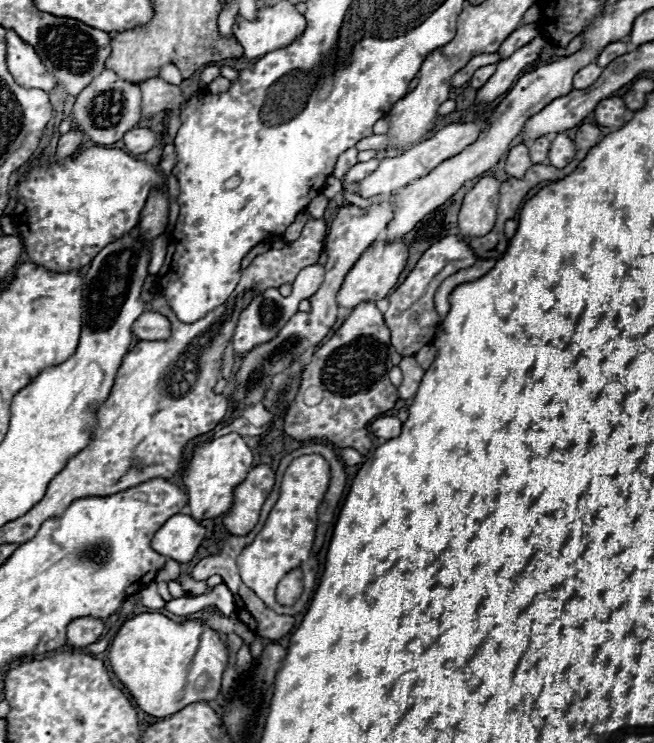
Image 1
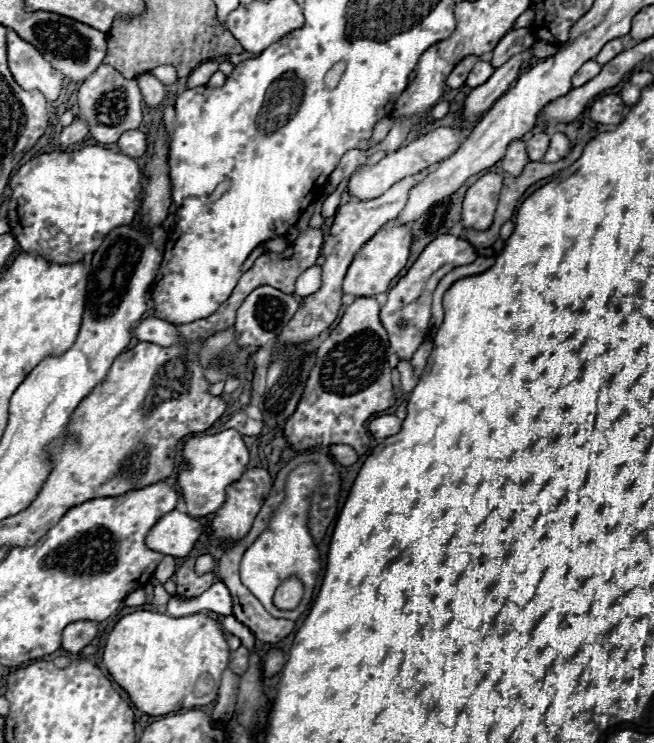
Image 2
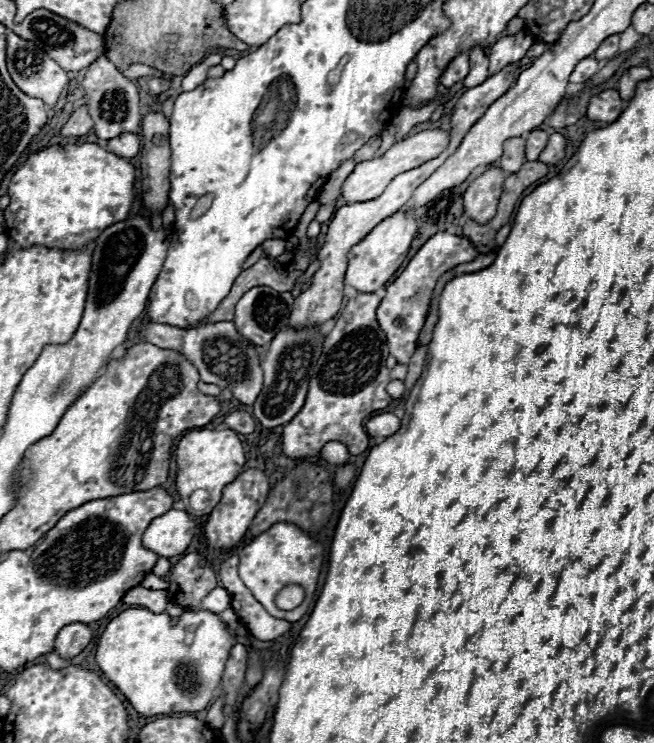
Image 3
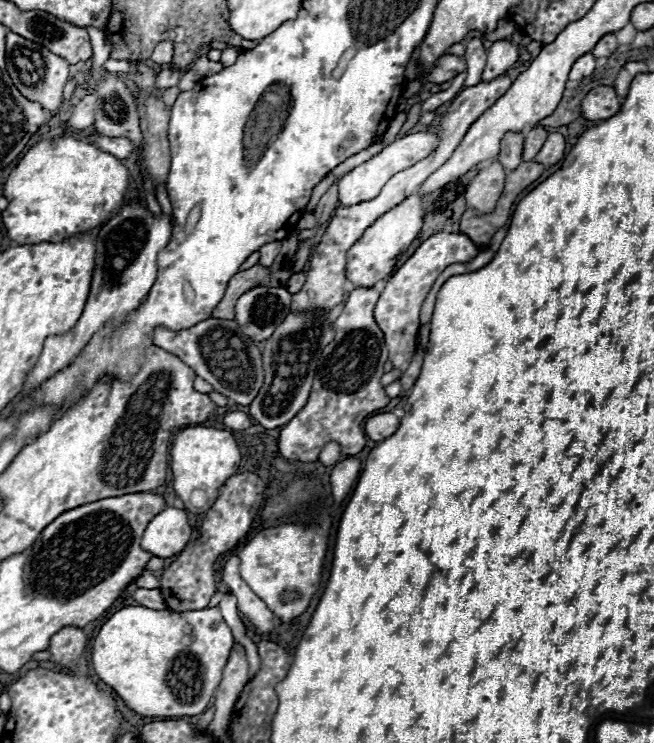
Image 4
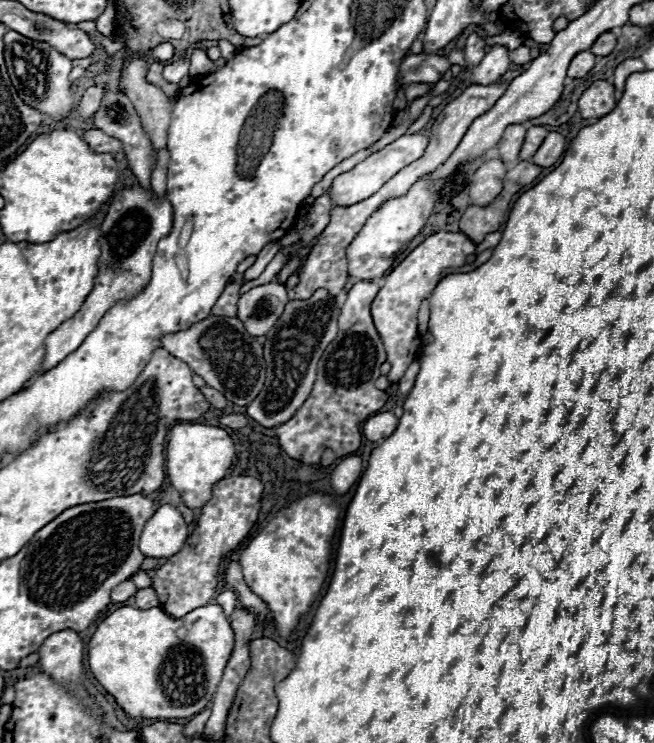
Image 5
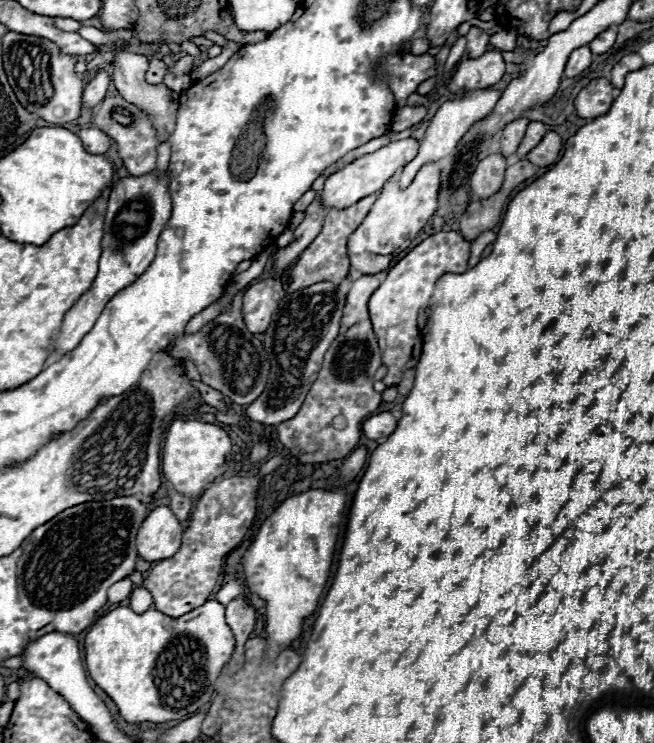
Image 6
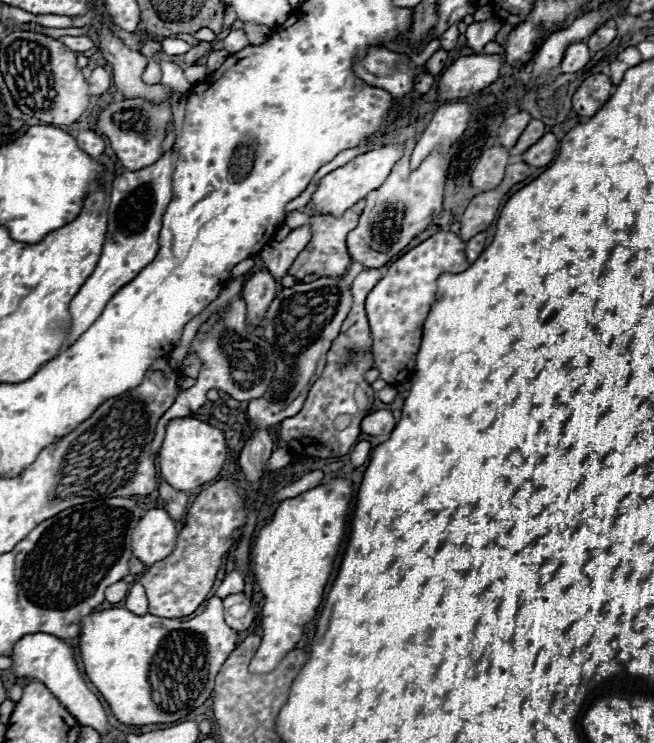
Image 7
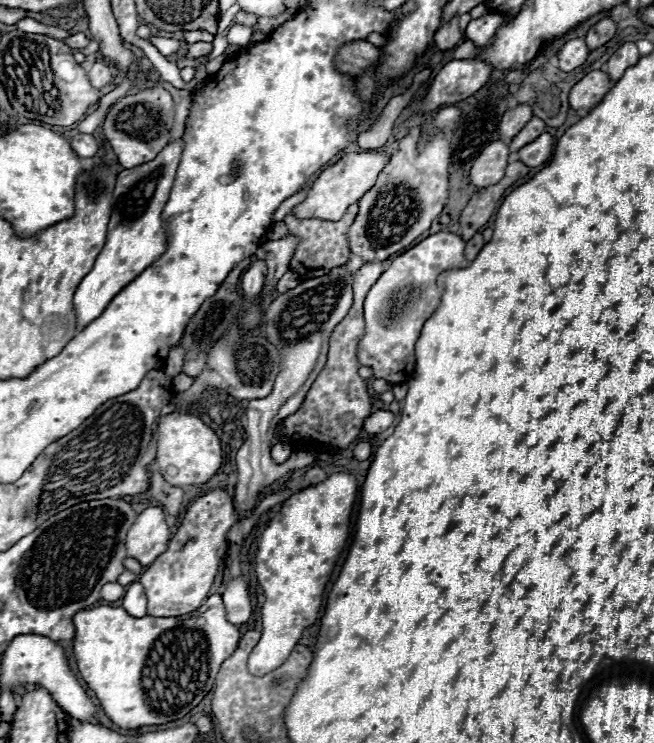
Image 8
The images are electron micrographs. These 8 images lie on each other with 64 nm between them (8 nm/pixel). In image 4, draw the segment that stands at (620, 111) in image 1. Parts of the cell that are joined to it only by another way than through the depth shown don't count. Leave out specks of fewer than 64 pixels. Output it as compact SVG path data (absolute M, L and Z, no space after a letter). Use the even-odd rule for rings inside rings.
M596 86L582 100L582 116L588 120L606 120L620 110L620 100L612 86Z

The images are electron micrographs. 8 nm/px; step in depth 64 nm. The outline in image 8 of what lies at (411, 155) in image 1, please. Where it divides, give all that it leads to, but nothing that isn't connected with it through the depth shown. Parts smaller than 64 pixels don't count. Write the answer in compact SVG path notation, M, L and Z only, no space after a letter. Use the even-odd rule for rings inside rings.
M368 150L368 152L348 152L344 154L334 166L322 170L322 174L312 182L306 198L292 208L292 216L296 218L318 218L318 220L340 220L350 204L356 204L360 196L374 186L378 174L382 172L384 164L388 162L386 152Z

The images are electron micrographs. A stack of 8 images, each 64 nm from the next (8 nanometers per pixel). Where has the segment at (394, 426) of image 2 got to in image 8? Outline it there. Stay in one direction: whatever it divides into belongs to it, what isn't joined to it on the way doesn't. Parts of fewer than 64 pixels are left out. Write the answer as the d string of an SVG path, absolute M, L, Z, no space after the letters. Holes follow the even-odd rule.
M378 410L374 414L370 414L366 420L364 420L364 430L368 434L380 434L384 432L386 428L390 428L394 422L394 414L388 412L388 410Z

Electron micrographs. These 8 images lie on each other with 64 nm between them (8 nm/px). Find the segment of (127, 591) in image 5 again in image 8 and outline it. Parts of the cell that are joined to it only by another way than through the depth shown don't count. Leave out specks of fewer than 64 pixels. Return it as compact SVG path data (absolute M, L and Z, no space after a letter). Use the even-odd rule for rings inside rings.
M110 582L110 584L106 584L102 590L100 590L100 600L106 600L106 602L116 602L116 600L120 600L122 598L122 594L124 594L124 586L120 586L118 582Z

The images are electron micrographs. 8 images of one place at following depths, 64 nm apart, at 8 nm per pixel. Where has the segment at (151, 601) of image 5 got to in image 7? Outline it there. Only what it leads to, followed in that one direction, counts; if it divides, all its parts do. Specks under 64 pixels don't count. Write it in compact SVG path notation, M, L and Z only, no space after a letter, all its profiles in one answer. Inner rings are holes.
M134 582L130 586L128 596L126 596L126 608L130 612L134 612L136 616L144 616L148 612L148 598L146 598L146 592L140 582Z

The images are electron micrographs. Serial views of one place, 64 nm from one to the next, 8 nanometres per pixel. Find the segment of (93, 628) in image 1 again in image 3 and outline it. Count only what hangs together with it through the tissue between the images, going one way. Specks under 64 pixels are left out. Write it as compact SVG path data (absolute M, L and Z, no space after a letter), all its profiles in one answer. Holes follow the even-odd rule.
M68 624L58 632L54 640L54 652L60 658L70 660L78 656L88 646L90 640L92 640L92 630L86 624Z

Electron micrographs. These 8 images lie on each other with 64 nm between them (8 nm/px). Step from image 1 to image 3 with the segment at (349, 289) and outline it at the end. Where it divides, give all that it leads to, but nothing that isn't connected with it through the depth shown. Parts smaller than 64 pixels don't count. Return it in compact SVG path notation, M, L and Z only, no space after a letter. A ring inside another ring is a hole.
M410 206L384 218L378 226L374 226L366 234L366 238L362 238L356 246L350 248L344 284L356 288L358 292L376 292L382 284L386 284L394 276L394 272L404 262L408 248L410 248L410 242L414 240L416 232L418 232L418 218Z

